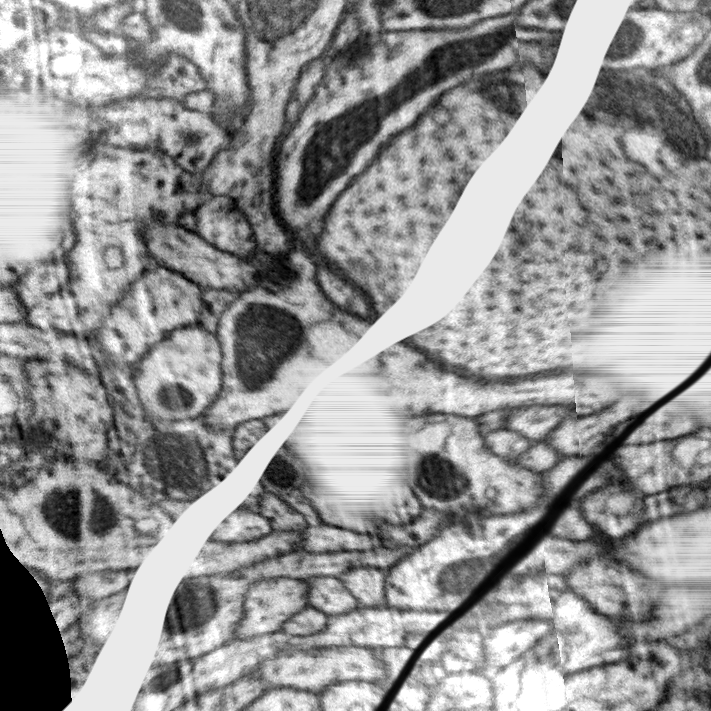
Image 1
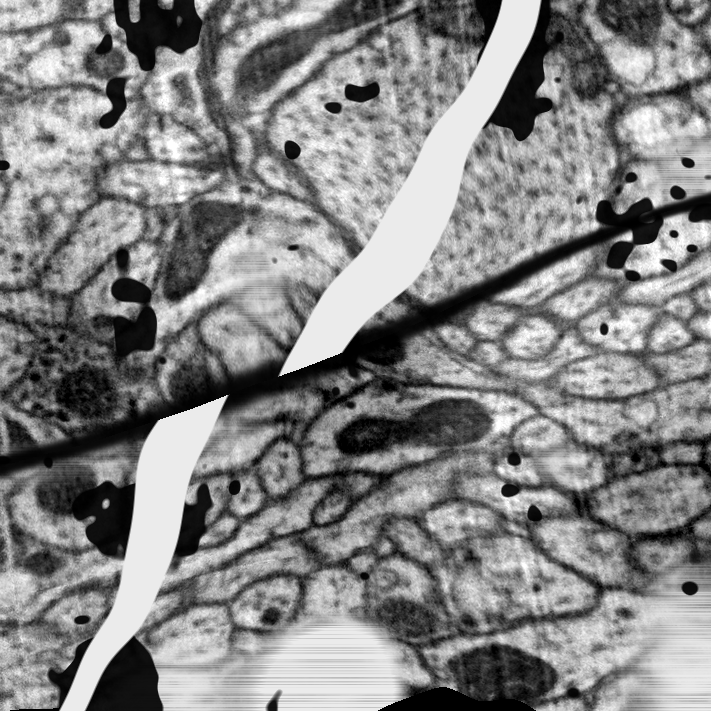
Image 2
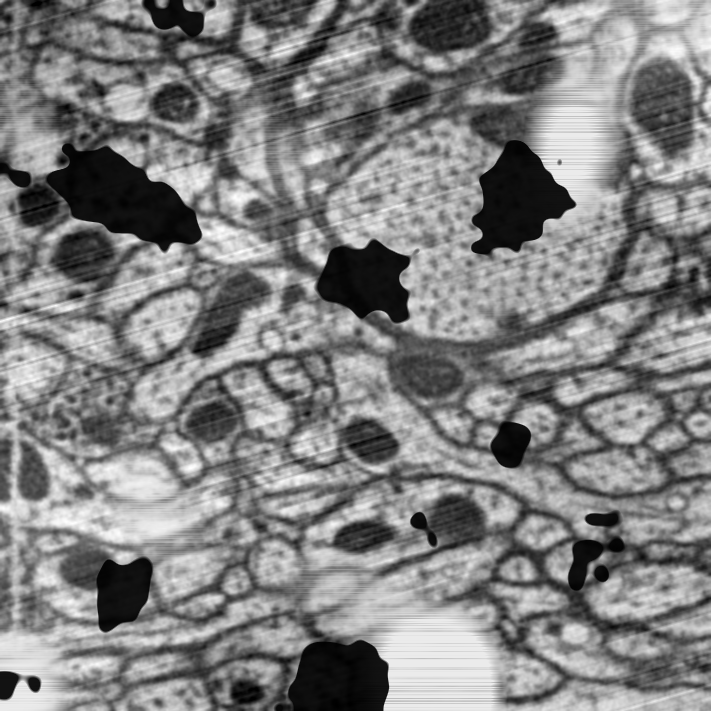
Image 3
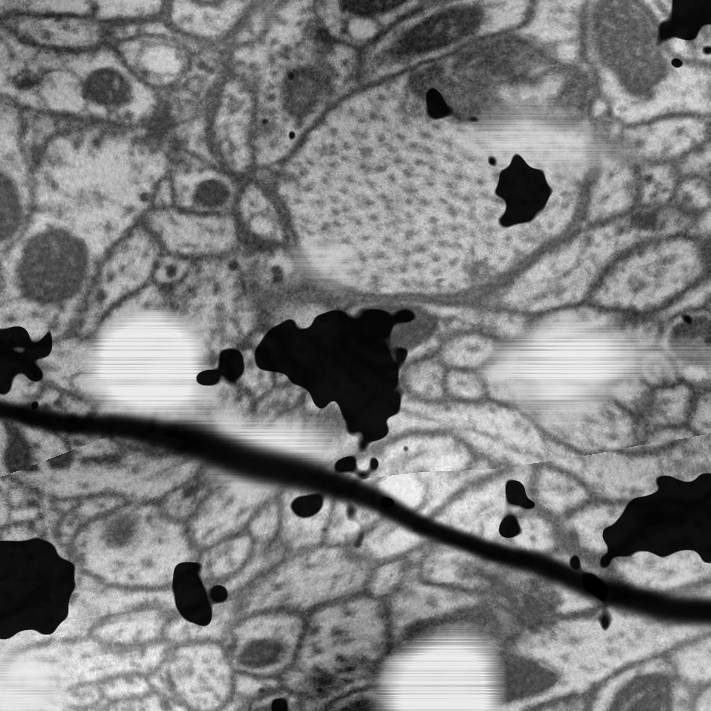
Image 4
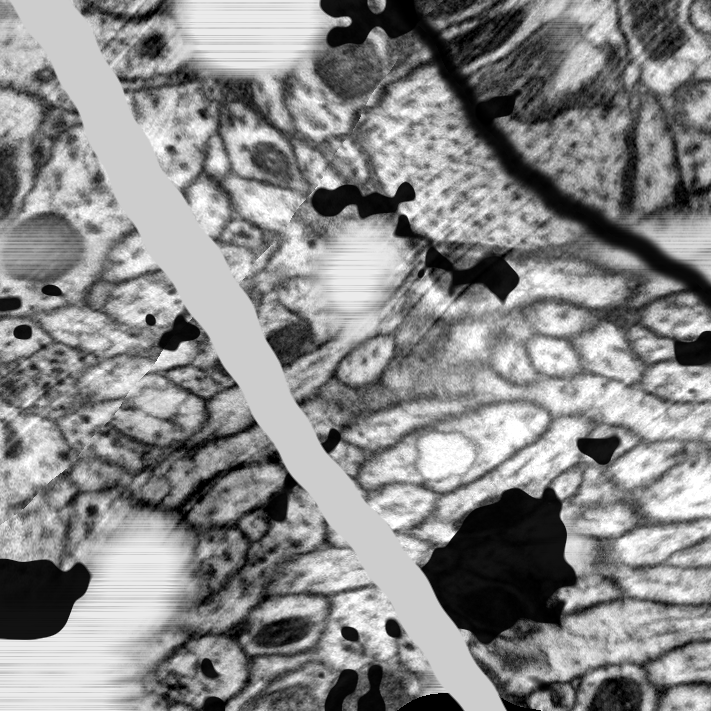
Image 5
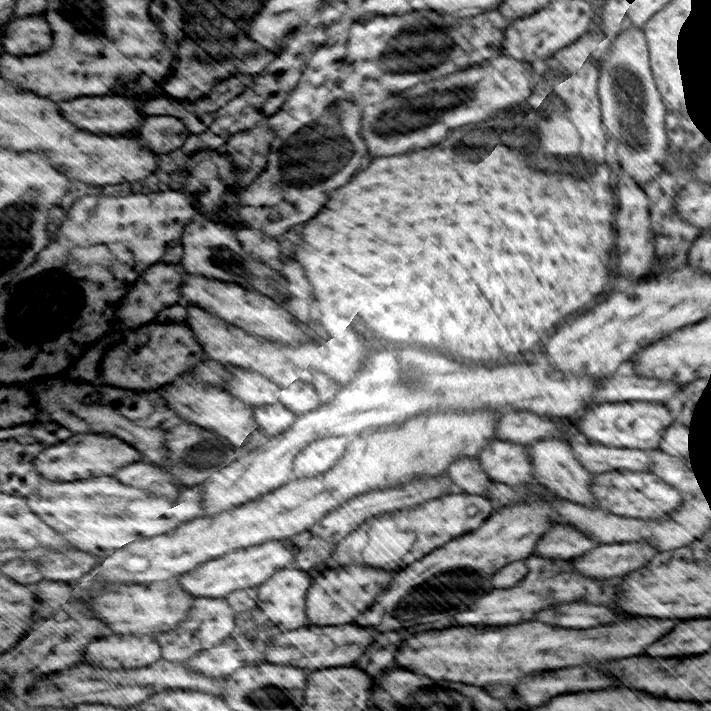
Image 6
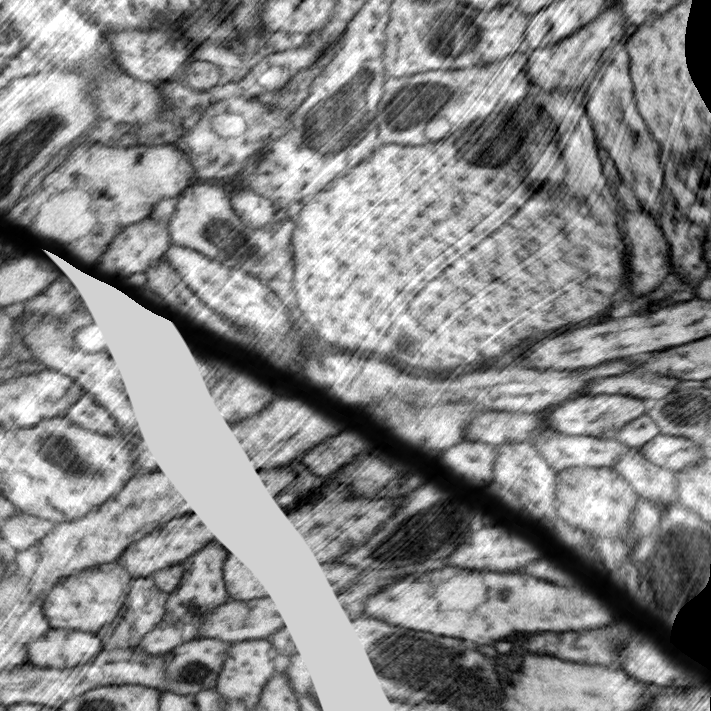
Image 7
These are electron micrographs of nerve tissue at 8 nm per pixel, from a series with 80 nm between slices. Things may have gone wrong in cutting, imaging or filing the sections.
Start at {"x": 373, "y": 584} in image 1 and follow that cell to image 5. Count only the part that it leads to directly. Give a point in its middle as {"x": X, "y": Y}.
{"x": 298, "y": 520}

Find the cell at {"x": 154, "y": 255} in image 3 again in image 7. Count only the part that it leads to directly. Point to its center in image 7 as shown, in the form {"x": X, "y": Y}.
{"x": 134, "y": 251}

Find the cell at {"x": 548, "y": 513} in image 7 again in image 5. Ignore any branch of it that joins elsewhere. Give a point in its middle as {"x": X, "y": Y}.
{"x": 605, "y": 351}

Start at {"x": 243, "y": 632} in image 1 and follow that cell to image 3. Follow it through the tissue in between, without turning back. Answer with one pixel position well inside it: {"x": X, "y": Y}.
{"x": 181, "y": 576}

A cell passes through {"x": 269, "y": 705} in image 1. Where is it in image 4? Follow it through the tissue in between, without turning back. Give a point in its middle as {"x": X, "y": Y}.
{"x": 204, "y": 678}

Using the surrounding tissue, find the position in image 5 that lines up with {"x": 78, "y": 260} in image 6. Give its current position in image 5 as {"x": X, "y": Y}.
{"x": 69, "y": 202}

